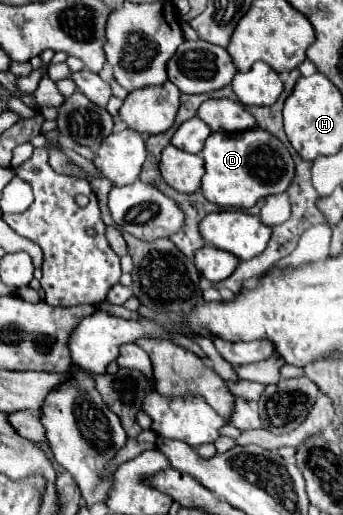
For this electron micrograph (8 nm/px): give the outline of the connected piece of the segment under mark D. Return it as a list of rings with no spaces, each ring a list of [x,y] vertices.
[[[260,128],[236,134],[210,134],[204,144],[202,158],[206,174],[200,190],[208,202],[222,208],[252,208],[260,198],[286,192],[294,178],[294,160],[286,146],[274,134]]]

